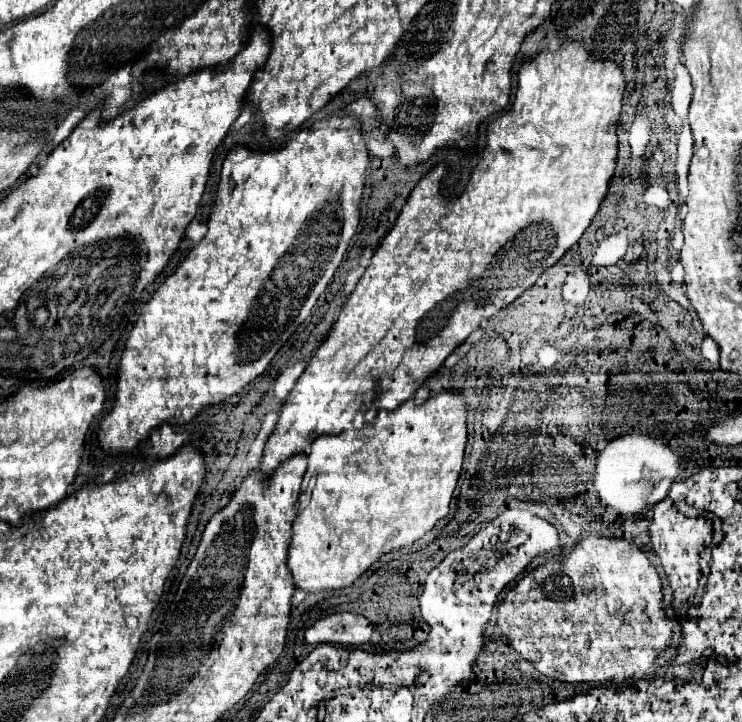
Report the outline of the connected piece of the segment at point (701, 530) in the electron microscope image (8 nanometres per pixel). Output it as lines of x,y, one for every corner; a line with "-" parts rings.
669,497
661,503
655,505
655,515
649,525
649,535
653,541
653,549
659,555
663,569
667,577
671,579
673,587
674,609
679,609
683,603
691,603
695,597
695,591
699,589
699,579
701,579
701,567
699,567
699,553
709,547
711,537
713,537
713,523
706,517
690,518
673,505
673,499

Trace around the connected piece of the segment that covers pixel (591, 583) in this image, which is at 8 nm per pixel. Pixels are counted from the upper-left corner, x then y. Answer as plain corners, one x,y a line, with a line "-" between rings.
583,533
581,539
577,541
575,549
569,551
565,557
553,555
539,569
535,569
533,573
523,575
523,579
519,579
515,589
511,593
507,593
507,597
499,603
499,621
497,621
497,625
507,635
509,645
513,645
527,661
531,661
547,677
569,681
569,683
593,681
593,683
599,683
599,685
609,685
609,683
611,685
633,685
639,679
653,679
655,677
655,671
653,671
655,661
657,661
659,653
663,653
671,645
671,635
673,635
673,625
669,623
669,617
663,609
663,585
661,585
657,569
651,565
647,555
637,545
633,545
625,539
607,539
607,537
599,537
599,535
591,535
591,533

